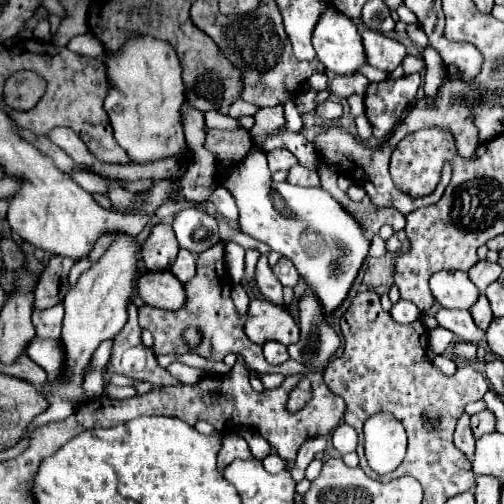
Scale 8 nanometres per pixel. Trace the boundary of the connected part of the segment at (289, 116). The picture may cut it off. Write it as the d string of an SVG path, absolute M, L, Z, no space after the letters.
M287 102L285 104L285 124L279 128L279 130L275 130L275 132L271 132L269 136L277 136L277 134L283 134L283 132L297 132L297 130L301 130L303 128L303 122L301 122L301 114L297 112L297 108L295 108L295 104L293 102Z

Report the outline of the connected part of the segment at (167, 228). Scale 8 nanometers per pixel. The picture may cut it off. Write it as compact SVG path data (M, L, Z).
M157 224L145 244L141 246L141 258L151 272L161 272L171 268L171 260L175 260L179 252L179 244L171 224Z

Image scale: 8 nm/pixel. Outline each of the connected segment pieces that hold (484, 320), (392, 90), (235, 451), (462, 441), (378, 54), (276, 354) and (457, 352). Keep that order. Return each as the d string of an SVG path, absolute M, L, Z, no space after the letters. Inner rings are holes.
M481 294L479 296L479 300L469 308L469 312L473 314L473 320L475 320L475 324L479 326L479 328L487 328L489 324L491 324L491 320L493 320L493 312L491 312L491 304L489 304L489 300Z
M409 74L399 80L387 78L377 84L369 84L365 92L365 116L373 126L373 136L385 140L395 124L401 120L403 110L417 94L421 80L419 74Z
M225 432L223 440L221 440L221 450L217 454L217 466L223 470L227 464L231 464L237 458L241 458L241 460L253 458L249 444L245 442L243 436L239 436L235 432Z
M463 414L457 422L457 430L455 430L455 446L467 456L467 460L471 462L473 460L473 454L475 454L475 436L473 436L473 430L471 430L471 416L469 414Z
M365 30L361 36L363 36L365 54L367 54L367 64L371 64L373 68L379 68L387 74L391 74L407 54L405 46L401 42L391 40L379 32Z
M267 342L263 346L263 352L265 352L265 358L267 358L269 364L283 364L285 360L289 360L287 348L279 342Z
M470 342L457 343L453 347L453 356L465 360L474 360L477 357L477 347Z

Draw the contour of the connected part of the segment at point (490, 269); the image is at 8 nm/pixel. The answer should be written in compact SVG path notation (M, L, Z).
M481 260L481 262L477 262L477 264L469 270L469 278L471 278L471 282L483 292L491 282L499 280L501 272L503 272L503 268L501 268L499 264Z

